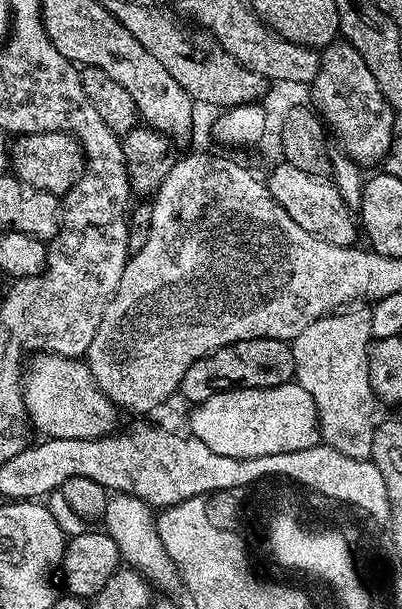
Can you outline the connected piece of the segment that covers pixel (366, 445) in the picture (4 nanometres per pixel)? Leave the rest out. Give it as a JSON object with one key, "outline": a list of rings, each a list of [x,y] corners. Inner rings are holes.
{"outline":[[[353,306],[332,316],[320,316],[303,334],[291,341],[296,383],[311,394],[317,407],[321,440],[347,458],[368,460],[373,454],[375,430],[379,423],[379,401],[369,381],[369,349],[374,343],[375,326],[369,308]]]}

